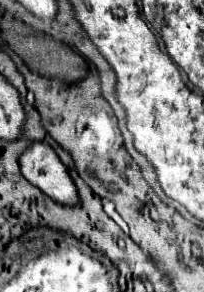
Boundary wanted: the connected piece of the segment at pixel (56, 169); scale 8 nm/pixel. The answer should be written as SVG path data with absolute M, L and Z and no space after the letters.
M35 143L29 147L19 157L19 163L23 177L39 187L45 195L57 203L63 203L65 207L67 203L79 203L79 193L67 167L47 143Z

